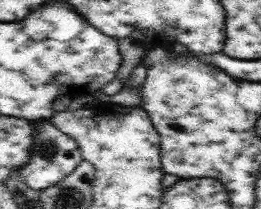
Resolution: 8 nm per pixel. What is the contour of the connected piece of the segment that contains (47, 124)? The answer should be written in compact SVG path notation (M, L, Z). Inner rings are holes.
M40 119L32 121L32 123L36 125L36 138L32 144L32 154L28 156L28 164L18 171L18 174L24 177L26 185L30 188L42 191L44 188L50 188L66 178L83 162L83 158L76 141L56 128L50 119Z

